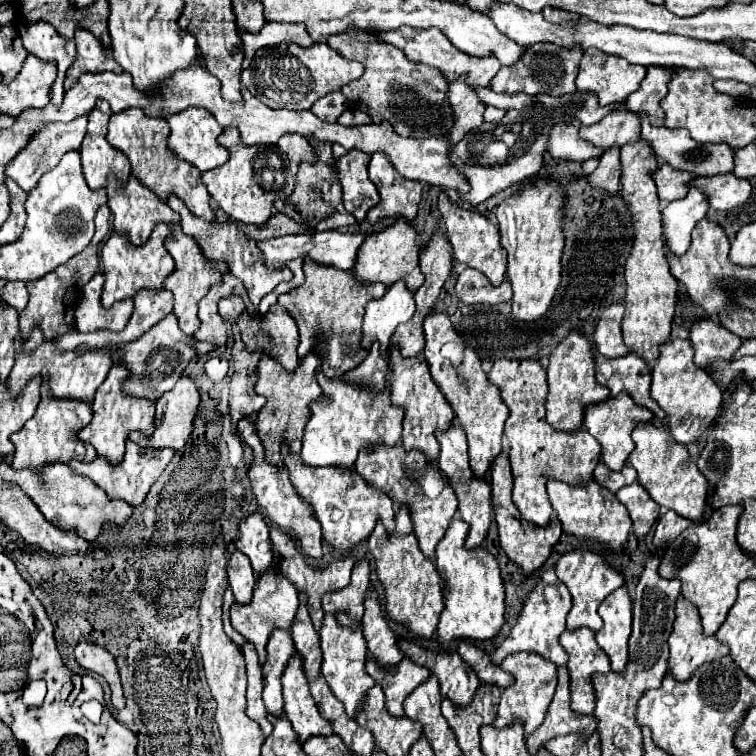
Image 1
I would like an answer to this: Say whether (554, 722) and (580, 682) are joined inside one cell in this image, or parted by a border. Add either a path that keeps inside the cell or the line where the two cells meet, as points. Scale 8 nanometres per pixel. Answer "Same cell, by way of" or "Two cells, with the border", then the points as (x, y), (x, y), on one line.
Two cells, with the border (567, 667), (570, 678), (570, 707), (576, 713), (585, 716), (593, 715)

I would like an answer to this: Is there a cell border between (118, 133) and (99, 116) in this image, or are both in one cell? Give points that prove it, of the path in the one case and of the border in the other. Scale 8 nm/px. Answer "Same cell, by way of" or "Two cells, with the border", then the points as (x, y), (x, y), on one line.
Two cells, with the border (114, 113), (109, 120), (106, 139), (113, 148), (120, 150), (128, 158), (131, 176)

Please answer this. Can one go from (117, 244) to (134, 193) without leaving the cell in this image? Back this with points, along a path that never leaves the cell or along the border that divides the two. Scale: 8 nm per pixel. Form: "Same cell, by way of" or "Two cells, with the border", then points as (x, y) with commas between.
Two cells, with the border (113, 233), (124, 234), (133, 246), (142, 246), (147, 243), (157, 224), (165, 223), (170, 225)

